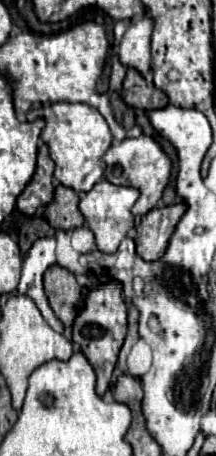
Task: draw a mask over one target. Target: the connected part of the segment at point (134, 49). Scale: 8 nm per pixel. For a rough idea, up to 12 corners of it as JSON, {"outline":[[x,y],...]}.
{"outline":[[152,20],[130,24],[120,42],[120,62],[150,72]]}

